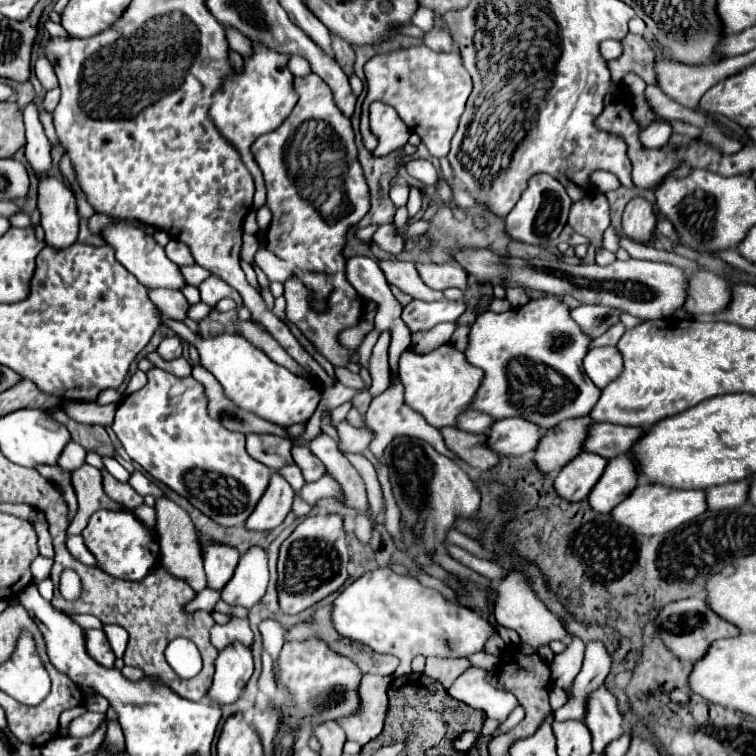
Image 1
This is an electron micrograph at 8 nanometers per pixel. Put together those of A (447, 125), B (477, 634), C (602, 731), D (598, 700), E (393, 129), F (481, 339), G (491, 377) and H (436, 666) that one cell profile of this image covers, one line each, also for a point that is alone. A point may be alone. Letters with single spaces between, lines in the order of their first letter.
A
B
C D
E
F G
H

